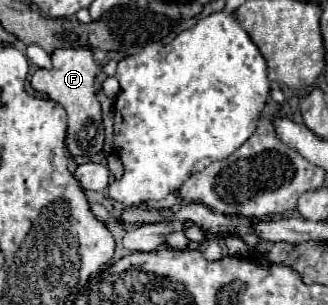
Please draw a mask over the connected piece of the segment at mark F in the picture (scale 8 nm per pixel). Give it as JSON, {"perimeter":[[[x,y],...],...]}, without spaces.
{"perimeter":[[[61,48],[51,54],[53,68],[37,70],[31,78],[31,86],[39,96],[47,96],[61,104],[67,112],[67,152],[71,156],[95,156],[103,150],[103,124],[101,106],[95,96],[95,76],[99,66],[93,62],[89,48]]]}

